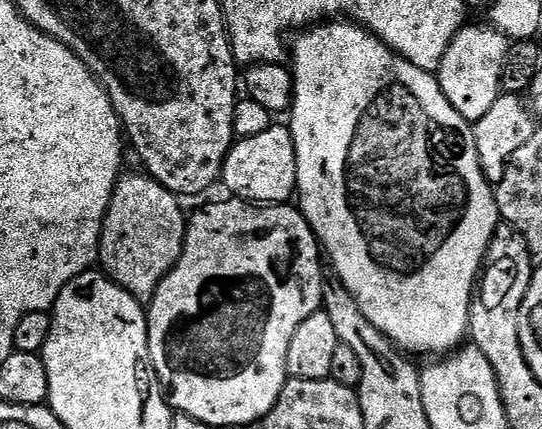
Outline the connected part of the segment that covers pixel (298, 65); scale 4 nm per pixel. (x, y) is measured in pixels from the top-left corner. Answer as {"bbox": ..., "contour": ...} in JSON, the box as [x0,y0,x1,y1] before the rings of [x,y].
{"bbox":[290,19,502,355],"contour":[[[332,19],[327,23],[305,28],[297,37],[300,38],[293,45],[291,42],[290,45],[290,68],[292,70],[292,78],[294,79],[294,95],[292,96],[292,107],[290,110],[290,118],[292,117],[292,121],[290,120],[290,128],[292,138],[294,139],[294,151],[296,152],[296,193],[298,194],[298,201],[300,197],[298,208],[304,214],[304,218],[308,220],[308,225],[312,229],[312,232],[315,233],[316,240],[320,242],[327,260],[328,257],[332,260],[332,265],[336,268],[335,276],[348,288],[350,295],[354,295],[354,299],[358,303],[362,315],[366,315],[366,319],[370,319],[370,323],[374,323],[374,327],[378,327],[378,331],[382,331],[393,343],[399,345],[401,349],[407,351],[409,354],[436,353],[432,355],[447,355],[461,348],[469,336],[470,324],[468,321],[472,314],[474,290],[477,288],[478,278],[481,276],[486,264],[488,249],[492,246],[492,239],[496,235],[496,228],[502,223],[500,208],[496,202],[494,185],[488,181],[486,175],[483,173],[483,167],[480,165],[473,122],[462,119],[462,115],[458,115],[458,111],[454,111],[454,107],[450,107],[450,99],[446,99],[439,80],[433,74],[422,71],[418,67],[414,67],[414,63],[402,59],[385,41],[379,41],[363,25],[349,23],[344,19]]]}

